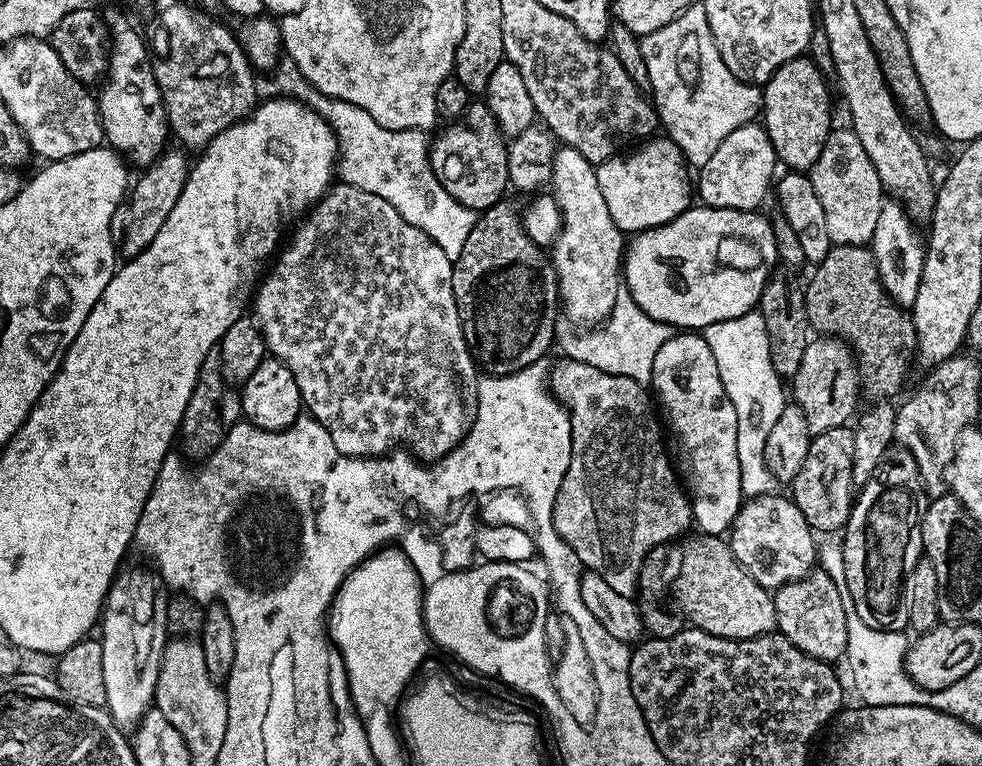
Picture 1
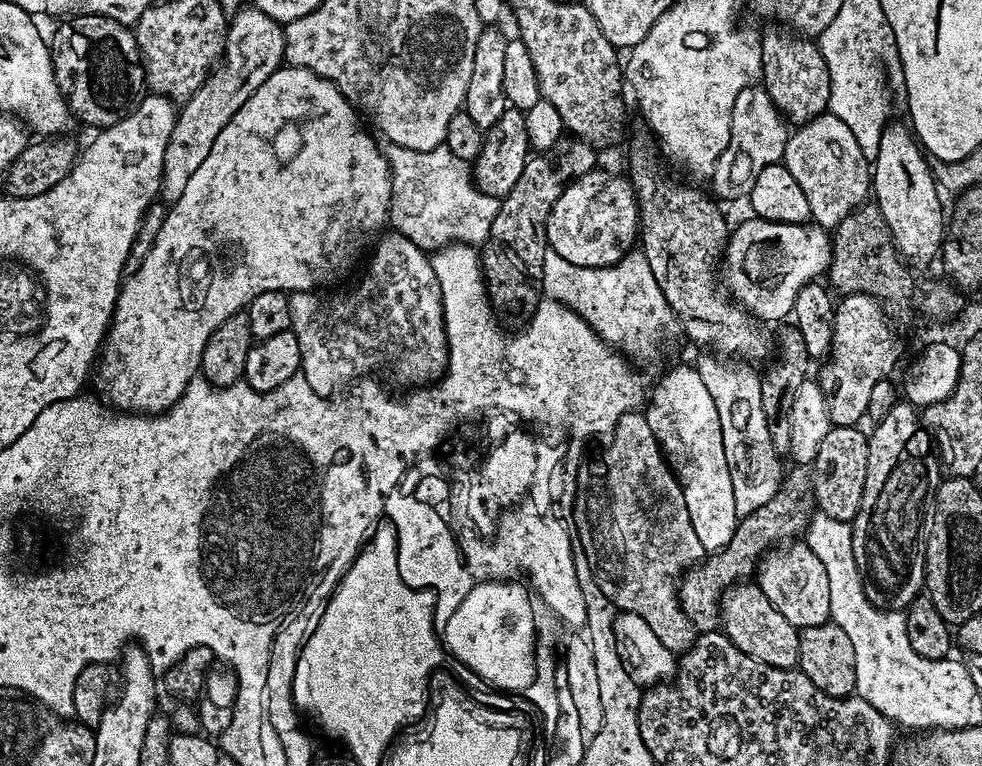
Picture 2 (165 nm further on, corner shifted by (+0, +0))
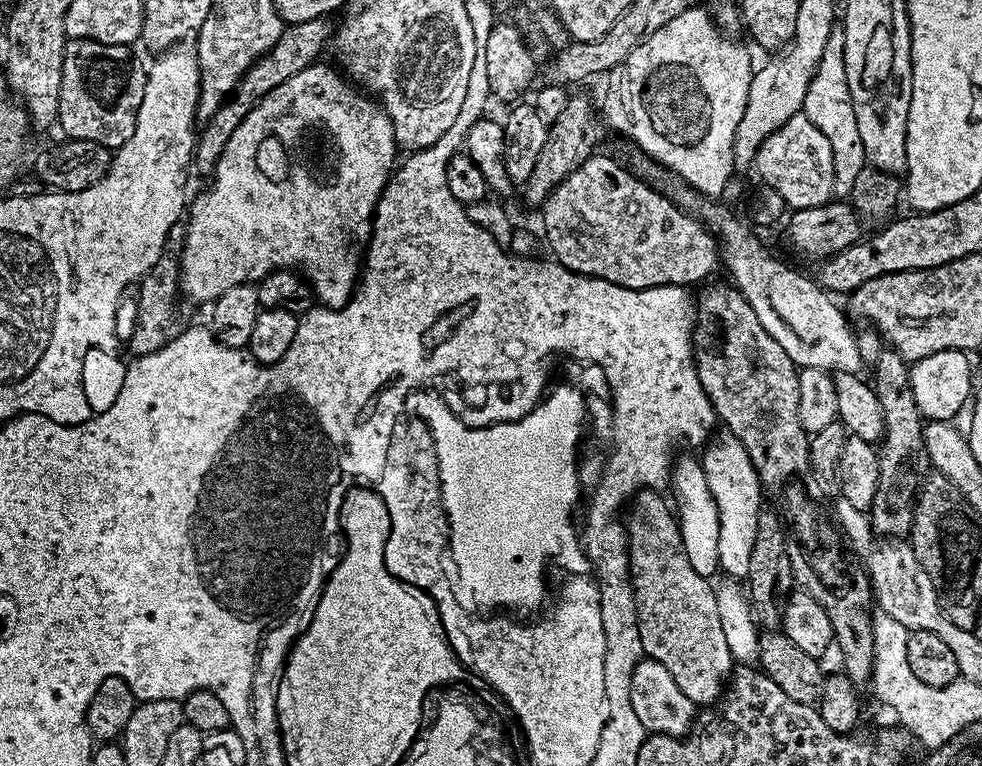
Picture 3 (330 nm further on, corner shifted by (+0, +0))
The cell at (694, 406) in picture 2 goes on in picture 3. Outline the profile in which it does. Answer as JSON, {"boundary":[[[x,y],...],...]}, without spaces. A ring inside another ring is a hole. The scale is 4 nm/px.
{"boundary":[[[690,456],[682,459],[679,457],[673,463],[670,488],[671,491],[674,490],[676,496],[674,502],[680,521],[680,533],[690,566],[693,566],[698,574],[711,579],[719,571],[718,537],[721,522],[718,518],[717,503],[714,502],[713,496],[709,492],[709,484],[706,482],[701,461],[697,457],[696,459]]]}

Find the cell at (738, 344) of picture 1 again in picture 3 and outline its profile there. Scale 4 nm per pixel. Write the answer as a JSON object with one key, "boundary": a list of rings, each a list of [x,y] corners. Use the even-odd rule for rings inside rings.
{"boundary":[[[724,430],[721,433],[721,436],[713,435],[707,441],[703,449],[705,452],[704,456],[702,455],[702,465],[709,492],[717,503],[718,518],[721,522],[718,537],[719,571],[728,578],[744,578],[748,574],[750,550],[753,549],[755,534],[758,533],[762,489],[746,446],[733,432]]]}

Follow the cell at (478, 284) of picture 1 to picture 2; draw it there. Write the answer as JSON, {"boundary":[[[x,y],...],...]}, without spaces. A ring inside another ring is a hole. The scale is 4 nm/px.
{"boundary":[[[565,134],[558,142],[554,142],[554,146],[550,146],[550,150],[529,155],[526,166],[518,178],[518,182],[514,182],[514,190],[510,190],[510,194],[506,194],[500,200],[498,218],[494,218],[494,226],[490,226],[490,234],[487,240],[484,241],[482,251],[480,252],[480,266],[484,270],[484,287],[488,290],[488,302],[492,305],[493,313],[495,313],[497,317],[503,318],[503,316],[505,316],[508,320],[522,320],[522,322],[528,322],[535,314],[536,307],[539,306],[542,299],[540,276],[543,274],[543,254],[546,247],[546,237],[548,235],[548,215],[554,206],[554,202],[558,202],[558,198],[562,198],[564,191],[566,191],[572,183],[578,178],[582,178],[586,174],[593,172],[597,167],[596,156],[598,156],[597,149],[593,148],[591,144],[587,144],[584,140],[579,140],[577,136]]]}

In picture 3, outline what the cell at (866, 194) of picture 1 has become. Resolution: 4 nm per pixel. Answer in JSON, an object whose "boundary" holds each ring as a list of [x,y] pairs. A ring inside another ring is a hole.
{"boundary":[[[803,114],[790,118],[762,146],[756,155],[754,172],[764,179],[763,183],[782,196],[789,209],[813,208],[829,203],[836,190],[834,178],[834,150],[830,138],[810,122]]]}

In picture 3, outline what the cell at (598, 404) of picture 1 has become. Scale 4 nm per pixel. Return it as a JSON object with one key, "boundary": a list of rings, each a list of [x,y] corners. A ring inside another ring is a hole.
{"boundary":[[[641,490],[632,497],[626,508],[628,569],[632,571],[638,634],[642,638],[645,657],[662,662],[662,666],[670,670],[674,682],[678,682],[682,694],[686,694],[686,698],[690,698],[692,704],[715,705],[725,691],[726,681],[734,672],[730,646],[726,646],[726,634],[722,630],[722,618],[718,614],[716,588],[711,579],[698,574],[694,567],[690,566],[677,513],[673,505],[671,503],[668,505],[660,496],[663,495],[656,490]]]}

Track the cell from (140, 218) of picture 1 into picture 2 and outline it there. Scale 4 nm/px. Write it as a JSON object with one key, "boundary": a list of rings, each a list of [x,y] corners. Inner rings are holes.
{"boundary":[[[244,6],[231,17],[228,31],[224,37],[224,54],[216,67],[209,71],[208,76],[194,90],[194,94],[183,101],[176,117],[176,125],[170,134],[170,142],[166,142],[166,158],[162,162],[162,178],[160,179],[159,199],[164,202],[174,202],[182,198],[182,193],[186,190],[186,185],[190,182],[190,177],[194,175],[194,170],[202,166],[203,160],[210,155],[210,149],[214,147],[214,142],[218,139],[218,134],[226,127],[226,122],[246,106],[250,94],[270,78],[285,63],[284,59],[284,30],[281,21],[270,18],[262,10],[251,6]]]}

